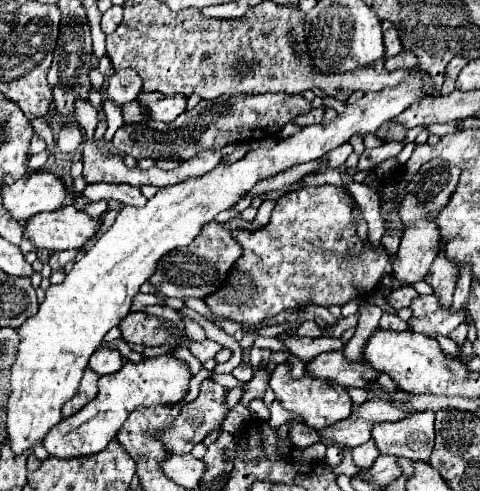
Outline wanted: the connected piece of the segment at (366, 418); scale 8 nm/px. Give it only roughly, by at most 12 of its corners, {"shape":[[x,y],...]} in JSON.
{"shape":[[371,397],[349,419],[323,429],[339,447],[369,441],[379,421],[399,421],[413,411],[393,399]]}

